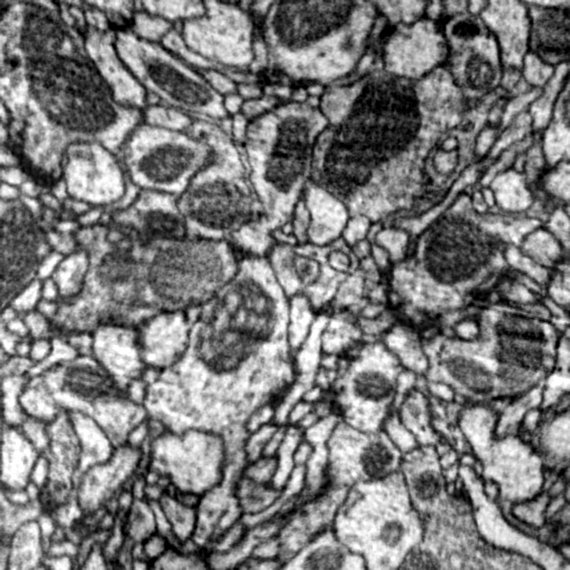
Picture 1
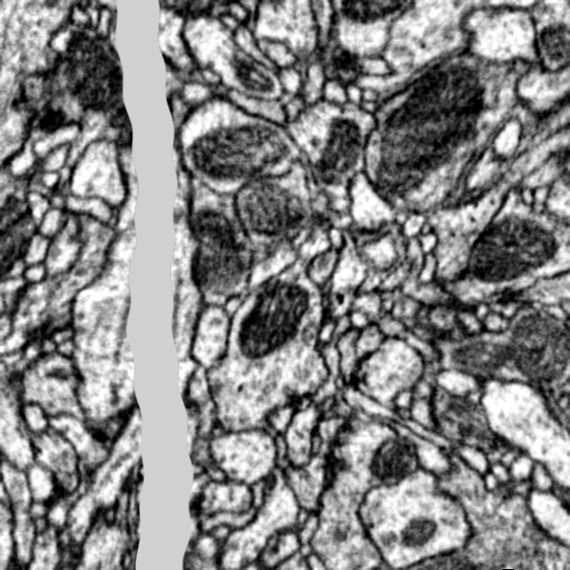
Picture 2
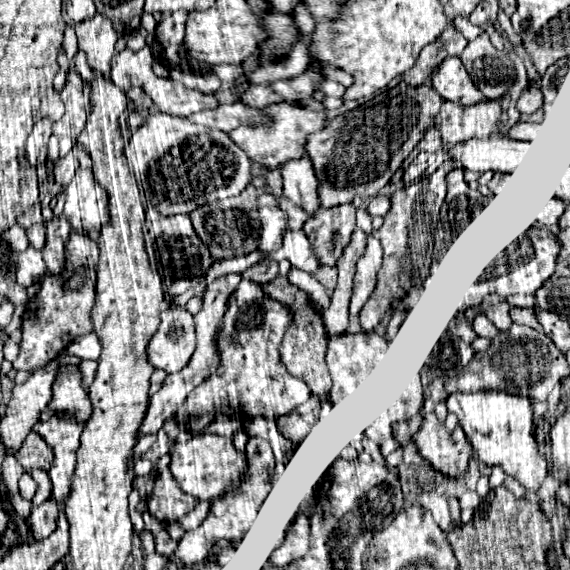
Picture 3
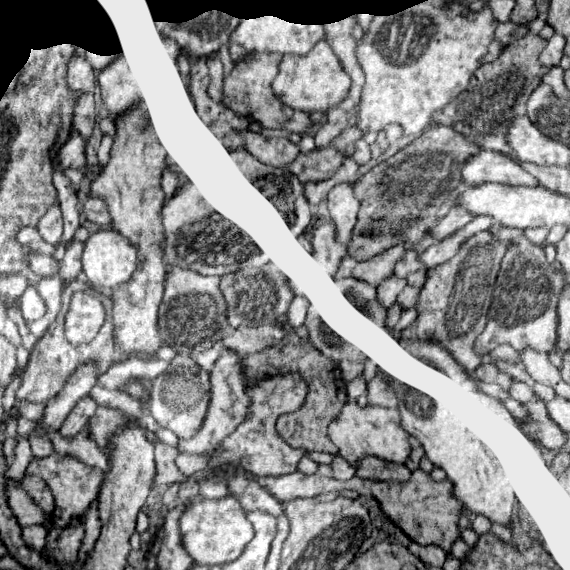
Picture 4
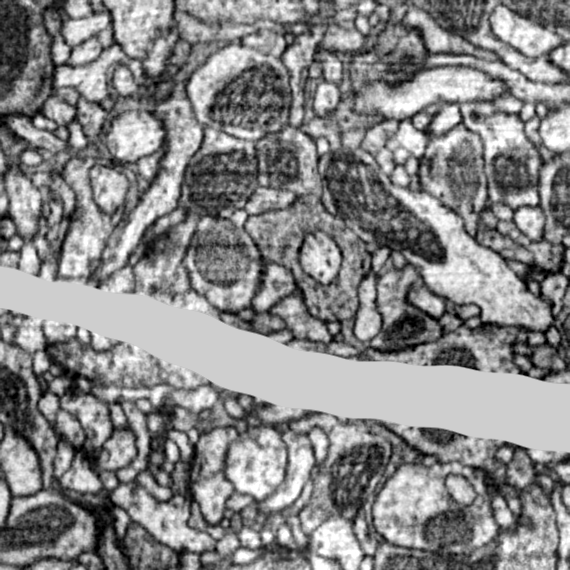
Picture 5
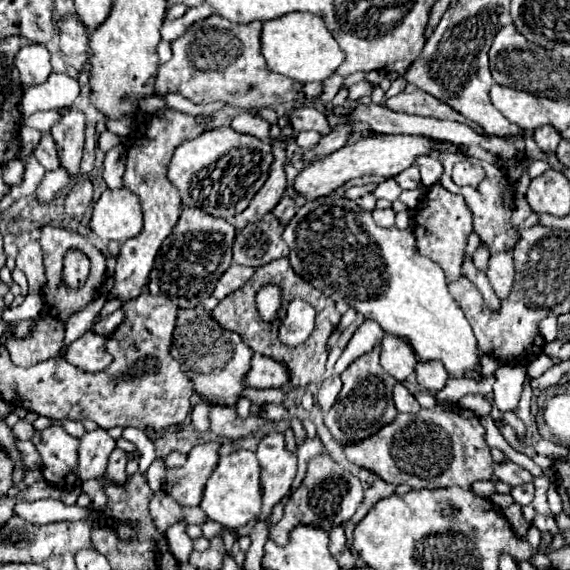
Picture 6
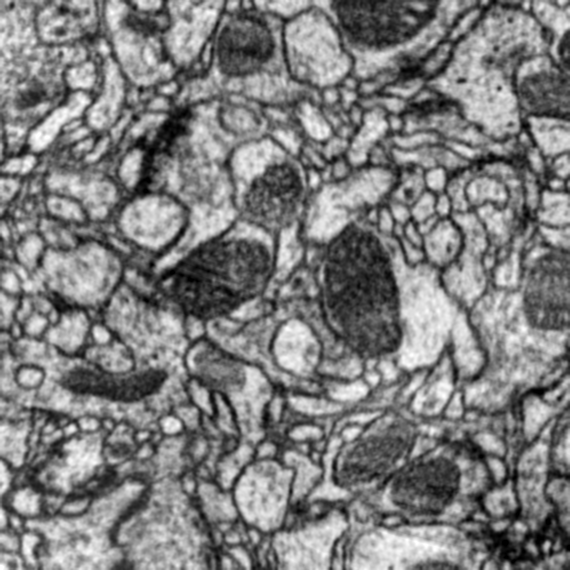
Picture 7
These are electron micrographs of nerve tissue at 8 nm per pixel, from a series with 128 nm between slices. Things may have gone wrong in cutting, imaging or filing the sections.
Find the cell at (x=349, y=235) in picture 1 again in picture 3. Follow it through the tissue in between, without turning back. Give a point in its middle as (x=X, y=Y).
(x=381, y=205)

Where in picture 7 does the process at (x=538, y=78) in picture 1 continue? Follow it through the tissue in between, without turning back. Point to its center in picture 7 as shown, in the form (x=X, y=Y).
(x=562, y=168)

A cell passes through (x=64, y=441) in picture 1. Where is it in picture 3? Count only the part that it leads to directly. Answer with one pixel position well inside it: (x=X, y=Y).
(x=35, y=453)

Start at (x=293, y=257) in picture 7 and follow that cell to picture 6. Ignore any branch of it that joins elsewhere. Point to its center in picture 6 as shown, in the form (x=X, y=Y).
(x=271, y=194)

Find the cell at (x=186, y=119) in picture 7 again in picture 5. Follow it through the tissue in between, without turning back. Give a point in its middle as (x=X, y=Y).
(x=185, y=134)

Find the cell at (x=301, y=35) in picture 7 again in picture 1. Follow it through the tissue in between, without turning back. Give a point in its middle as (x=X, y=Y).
(x=224, y=39)

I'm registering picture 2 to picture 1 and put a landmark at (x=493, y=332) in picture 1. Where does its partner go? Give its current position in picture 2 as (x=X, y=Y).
(x=516, y=328)

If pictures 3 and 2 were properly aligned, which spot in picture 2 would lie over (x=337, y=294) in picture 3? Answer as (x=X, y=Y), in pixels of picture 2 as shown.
(x=380, y=290)

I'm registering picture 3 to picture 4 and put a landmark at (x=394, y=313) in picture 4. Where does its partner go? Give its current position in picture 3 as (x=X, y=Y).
(x=354, y=254)

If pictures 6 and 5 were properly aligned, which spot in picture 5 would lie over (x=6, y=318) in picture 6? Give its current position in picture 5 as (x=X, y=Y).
(x=34, y=245)

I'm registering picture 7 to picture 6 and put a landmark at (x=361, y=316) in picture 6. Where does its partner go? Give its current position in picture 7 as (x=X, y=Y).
(x=395, y=371)

